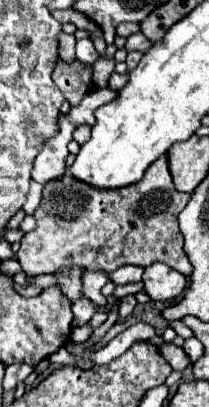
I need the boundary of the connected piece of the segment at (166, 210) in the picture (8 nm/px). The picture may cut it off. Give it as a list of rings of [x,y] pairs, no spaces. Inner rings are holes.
[[[162,155],[160,159],[156,159],[156,163],[152,163],[152,167],[148,167],[140,183],[134,183],[132,187],[112,189],[112,191],[100,191],[100,189],[88,187],[86,183],[80,183],[70,173],[66,173],[64,179],[44,185],[44,201],[34,213],[38,227],[24,235],[20,249],[16,253],[16,259],[22,265],[22,271],[26,273],[28,283],[32,283],[34,277],[38,275],[56,273],[62,267],[80,267],[90,271],[112,273],[124,265],[148,267],[154,261],[162,261],[188,277],[192,273],[192,265],[182,249],[184,239],[178,229],[178,213],[186,207],[188,201],[190,201],[188,193],[180,193],[174,189],[166,155]]]

